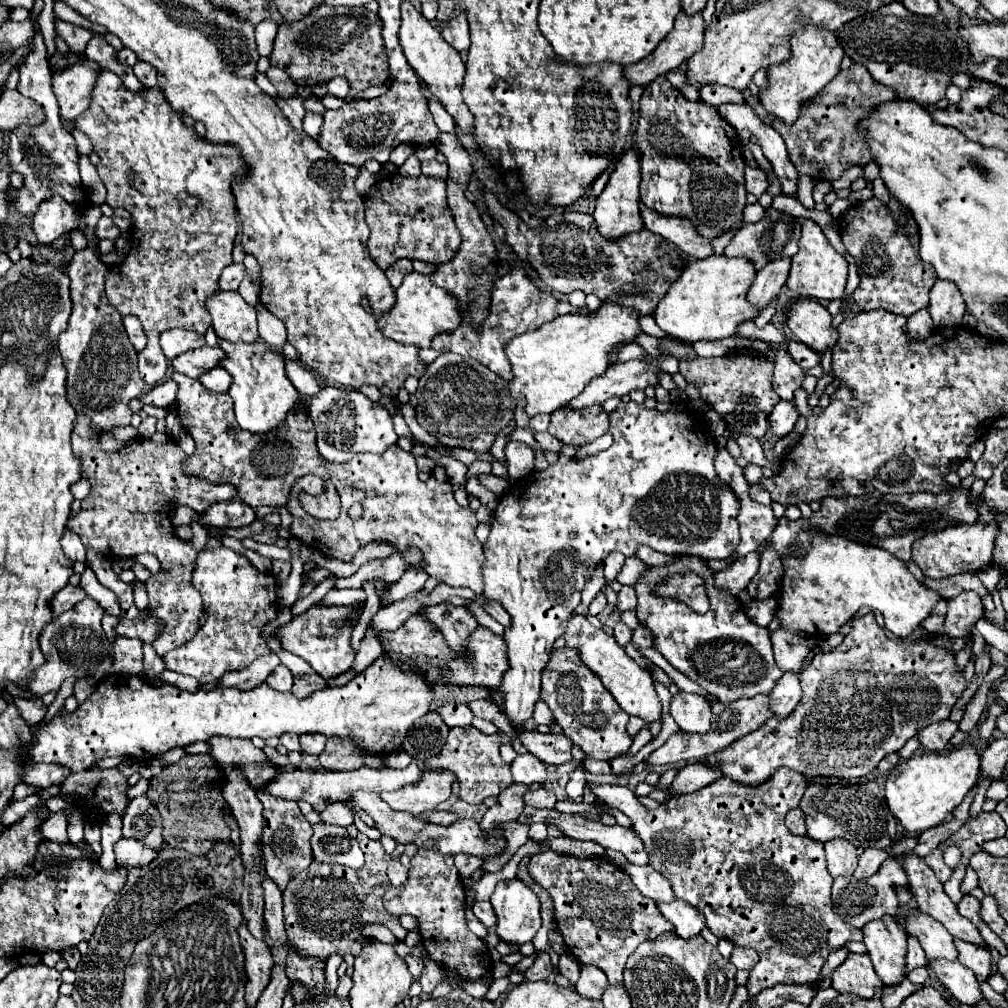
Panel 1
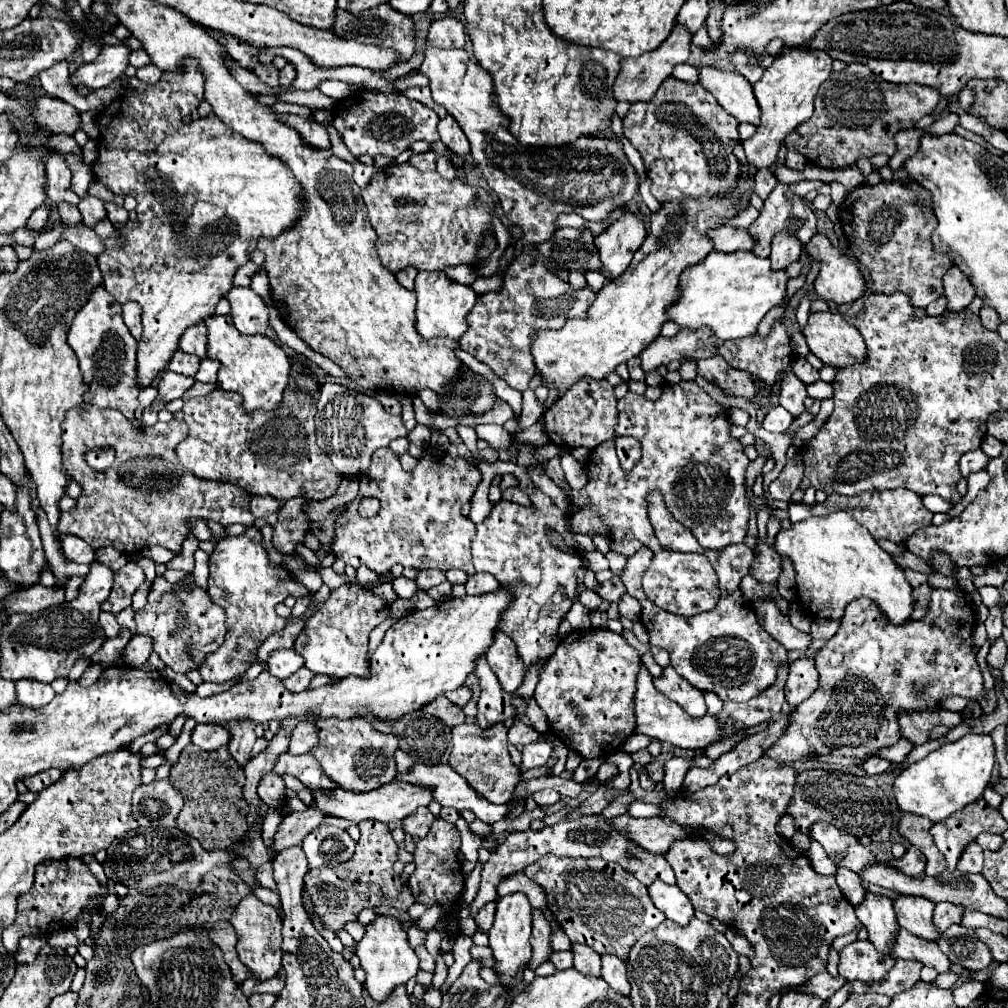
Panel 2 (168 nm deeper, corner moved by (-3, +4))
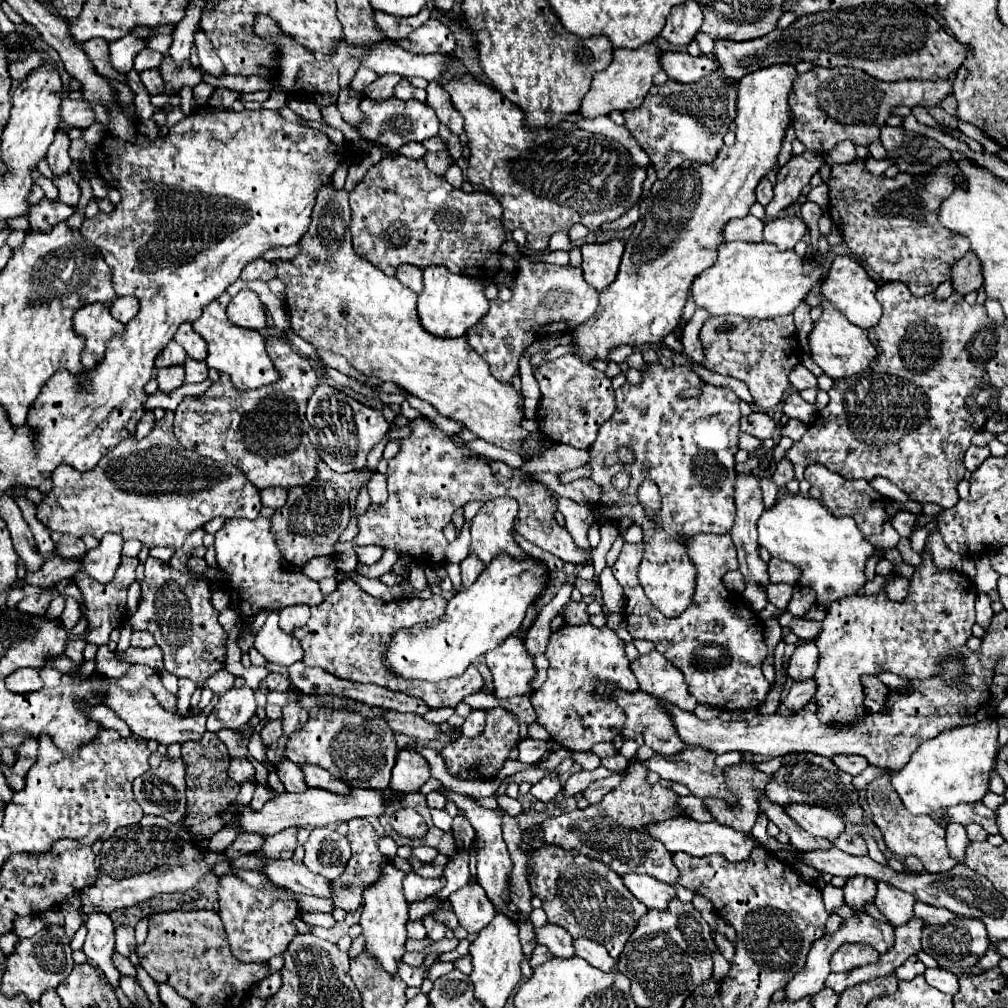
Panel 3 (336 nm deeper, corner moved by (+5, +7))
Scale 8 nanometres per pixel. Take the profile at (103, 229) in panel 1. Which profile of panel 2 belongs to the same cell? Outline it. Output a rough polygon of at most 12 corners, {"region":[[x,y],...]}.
{"region":[[89,194],[79,200],[83,222],[93,228],[107,216],[103,202]]}

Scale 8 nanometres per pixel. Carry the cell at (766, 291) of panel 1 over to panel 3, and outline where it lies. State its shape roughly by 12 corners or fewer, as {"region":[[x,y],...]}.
{"region":[[803,219],[767,221],[763,241],[793,249],[805,235]]}

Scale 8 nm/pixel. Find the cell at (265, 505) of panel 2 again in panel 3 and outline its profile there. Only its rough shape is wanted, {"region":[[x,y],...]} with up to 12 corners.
{"region":[[263,489],[261,505],[279,509],[285,505],[287,489]]}

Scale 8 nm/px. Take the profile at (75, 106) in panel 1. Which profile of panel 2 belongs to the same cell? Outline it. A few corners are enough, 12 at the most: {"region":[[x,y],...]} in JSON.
{"region":[[103,46],[71,76],[89,90],[109,86],[129,66],[131,48]]}

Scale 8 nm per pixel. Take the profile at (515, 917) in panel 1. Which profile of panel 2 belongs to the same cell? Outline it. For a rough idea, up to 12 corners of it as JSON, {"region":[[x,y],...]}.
{"region":[[515,892],[497,902],[487,932],[505,988],[531,962],[531,904]]}

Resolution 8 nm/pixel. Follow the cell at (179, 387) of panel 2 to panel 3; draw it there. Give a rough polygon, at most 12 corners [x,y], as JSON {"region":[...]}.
{"region":[[183,365],[159,369],[161,393],[171,393],[185,383]]}

